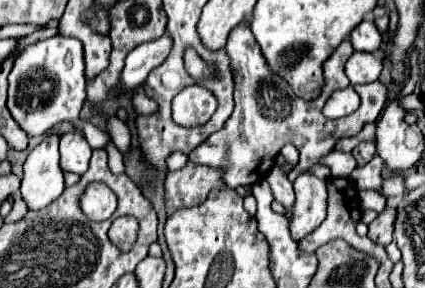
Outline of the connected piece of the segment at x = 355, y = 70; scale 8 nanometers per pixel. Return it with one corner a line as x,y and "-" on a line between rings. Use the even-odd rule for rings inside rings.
354,52
346,62
346,76
354,86
378,80
380,72
382,72
382,58
372,52

